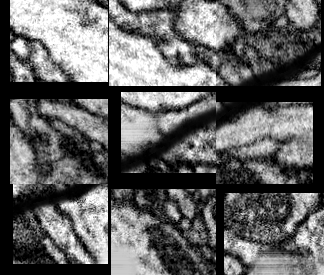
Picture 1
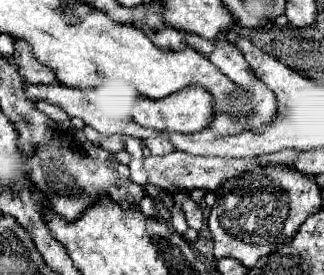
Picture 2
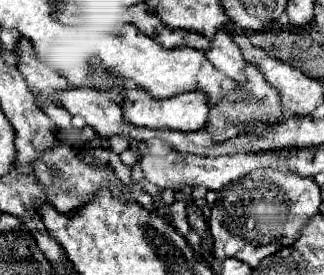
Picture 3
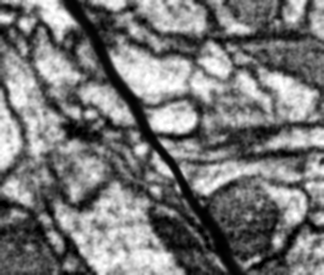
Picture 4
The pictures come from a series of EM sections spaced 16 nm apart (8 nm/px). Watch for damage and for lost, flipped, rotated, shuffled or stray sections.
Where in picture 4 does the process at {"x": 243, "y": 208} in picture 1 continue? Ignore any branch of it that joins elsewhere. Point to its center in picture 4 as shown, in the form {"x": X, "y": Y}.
{"x": 252, "y": 221}

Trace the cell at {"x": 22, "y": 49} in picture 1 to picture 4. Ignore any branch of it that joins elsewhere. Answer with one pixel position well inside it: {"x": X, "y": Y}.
{"x": 28, "y": 24}

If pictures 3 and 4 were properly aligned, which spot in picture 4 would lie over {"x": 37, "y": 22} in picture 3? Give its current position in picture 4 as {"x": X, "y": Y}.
{"x": 54, "y": 10}

